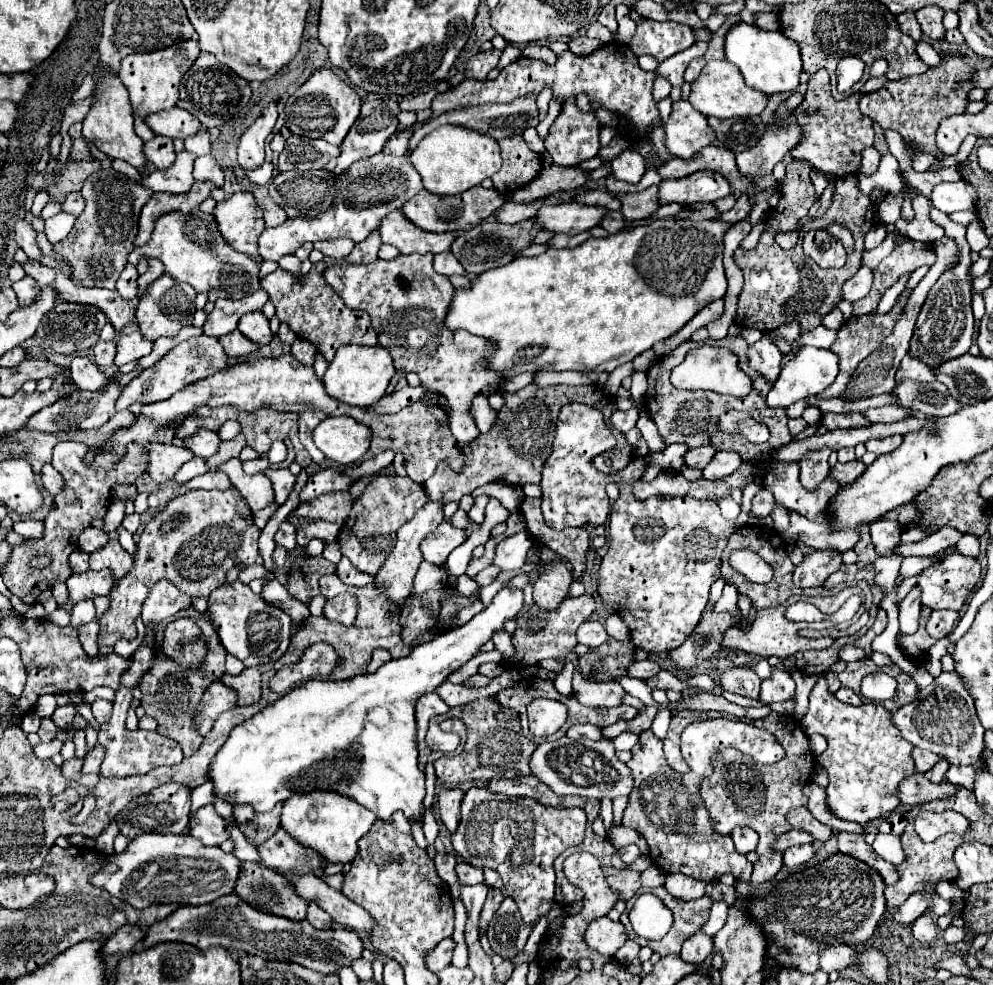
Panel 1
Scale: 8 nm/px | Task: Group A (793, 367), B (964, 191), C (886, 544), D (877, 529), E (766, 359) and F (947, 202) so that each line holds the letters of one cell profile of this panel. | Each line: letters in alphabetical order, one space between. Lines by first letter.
A
B F
C D
E

